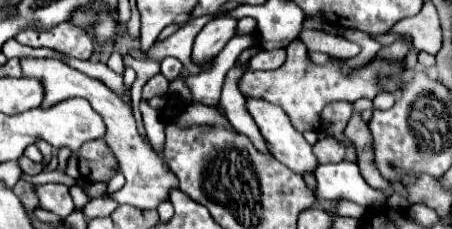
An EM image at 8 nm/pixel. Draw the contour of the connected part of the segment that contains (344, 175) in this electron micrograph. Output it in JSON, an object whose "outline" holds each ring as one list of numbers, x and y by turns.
{"outline":[[342,161,336,165,320,165,316,169,316,195,320,199,348,199,366,209,386,203,386,195,372,189,360,175,358,165]]}

